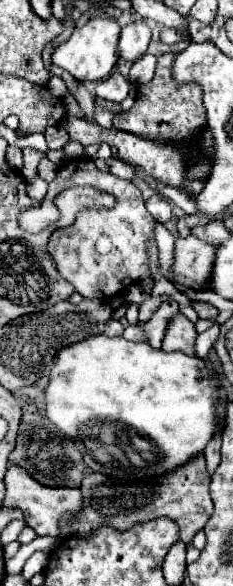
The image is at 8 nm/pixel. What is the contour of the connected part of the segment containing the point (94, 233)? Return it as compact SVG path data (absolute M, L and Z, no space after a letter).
M77 158L67 162L57 178L49 184L49 192L45 198L55 198L59 192L71 186L81 184L93 184L103 192L109 192L117 198L115 208L111 210L83 210L75 224L67 228L59 228L51 234L47 242L47 250L59 270L59 274L73 284L75 292L79 292L83 298L97 298L97 300L109 300L123 292L129 284L143 280L151 276L149 268L149 256L147 256L147 242L155 236L155 224L157 220L147 212L145 200L139 192L139 188L129 182L121 180L113 174L99 172L89 158Z

